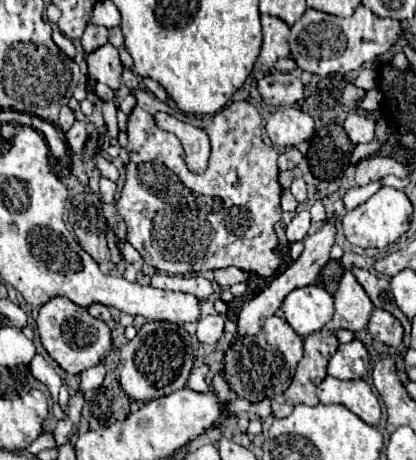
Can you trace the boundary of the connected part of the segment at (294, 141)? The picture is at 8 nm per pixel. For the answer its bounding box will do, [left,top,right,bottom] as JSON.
[265,107,315,147]

